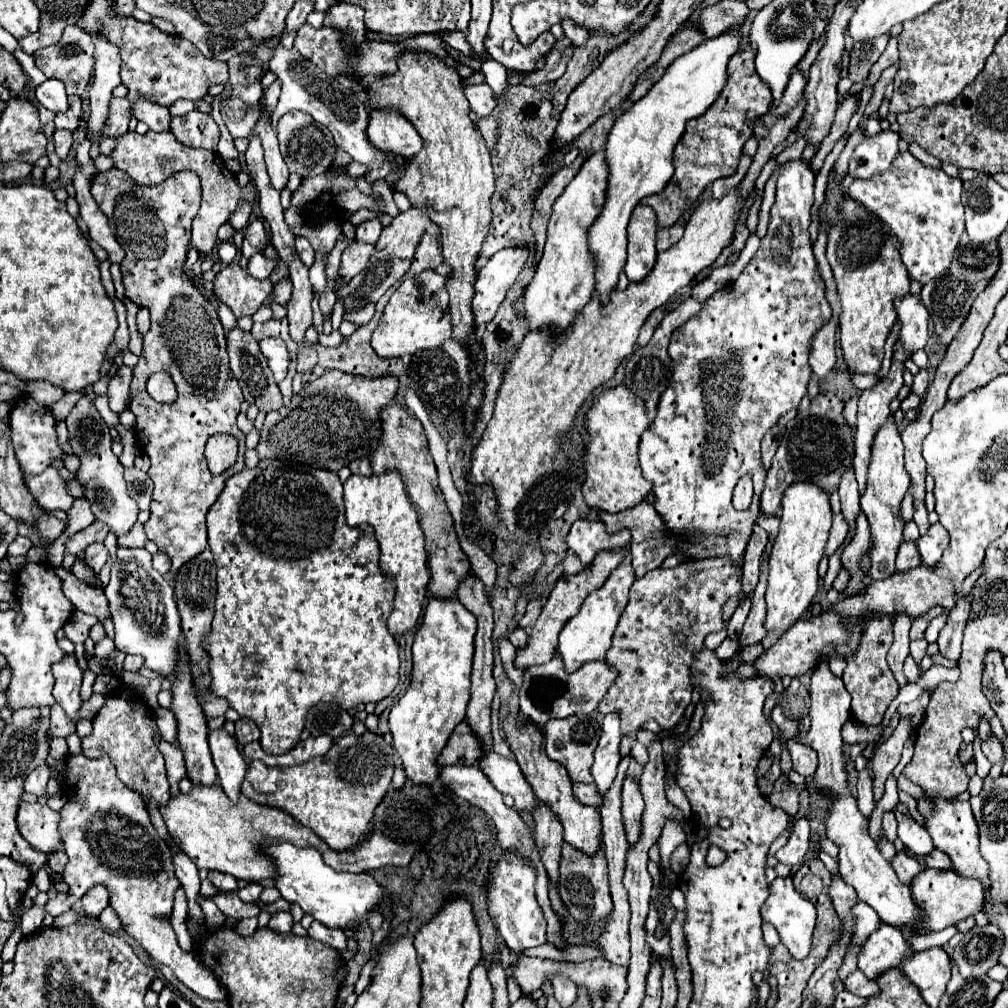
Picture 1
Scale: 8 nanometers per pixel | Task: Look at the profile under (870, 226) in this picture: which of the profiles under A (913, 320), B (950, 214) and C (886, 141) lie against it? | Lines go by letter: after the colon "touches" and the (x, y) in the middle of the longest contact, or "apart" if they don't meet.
A: touches (894, 304)
B: touches (888, 230)
C: apart

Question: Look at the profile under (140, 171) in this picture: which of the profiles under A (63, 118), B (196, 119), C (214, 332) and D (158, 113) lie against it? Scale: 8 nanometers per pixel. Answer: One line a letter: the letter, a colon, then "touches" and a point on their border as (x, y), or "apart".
A: apart
B: touches (188, 145)
C: touches (163, 181)
D: touches (158, 131)

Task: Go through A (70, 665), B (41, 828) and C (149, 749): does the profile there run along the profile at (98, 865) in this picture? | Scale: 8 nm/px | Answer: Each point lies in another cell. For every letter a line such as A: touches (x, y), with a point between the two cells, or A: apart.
A: apart
B: touches (60, 831)
C: touches (116, 773)

